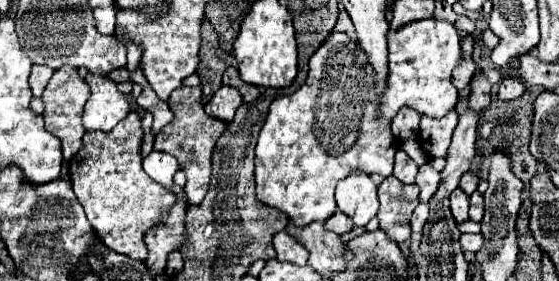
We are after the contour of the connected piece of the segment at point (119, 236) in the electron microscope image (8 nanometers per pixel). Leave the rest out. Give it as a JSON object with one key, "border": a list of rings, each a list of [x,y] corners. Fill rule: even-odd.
{"border":[[[130,111],[126,115],[126,119],[122,119],[112,131],[86,131],[84,133],[84,147],[70,159],[70,181],[74,187],[74,193],[78,197],[78,201],[82,203],[88,221],[92,223],[92,227],[96,229],[100,241],[122,255],[128,255],[132,259],[146,259],[146,245],[144,245],[144,235],[148,233],[148,229],[152,229],[158,221],[158,217],[162,215],[162,211],[166,211],[172,203],[174,203],[174,193],[156,183],[154,179],[150,179],[144,169],[142,169],[142,125],[140,125],[142,117],[136,111]]]}

